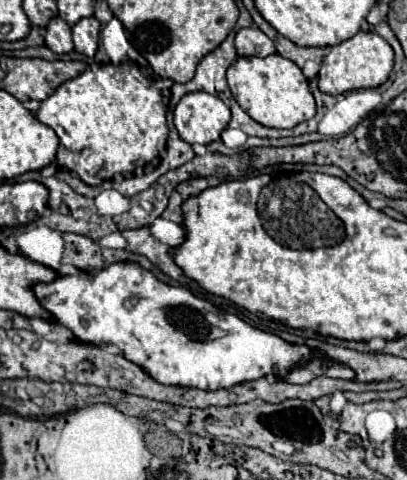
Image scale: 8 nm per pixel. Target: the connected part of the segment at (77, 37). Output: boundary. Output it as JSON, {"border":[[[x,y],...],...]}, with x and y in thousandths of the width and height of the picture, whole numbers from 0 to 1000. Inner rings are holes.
{"border":[[[221,33],[201,38],[182,58],[177,58],[177,83],[187,96],[187,108],[231,117],[241,104],[241,79],[246,79],[246,46]]]}

